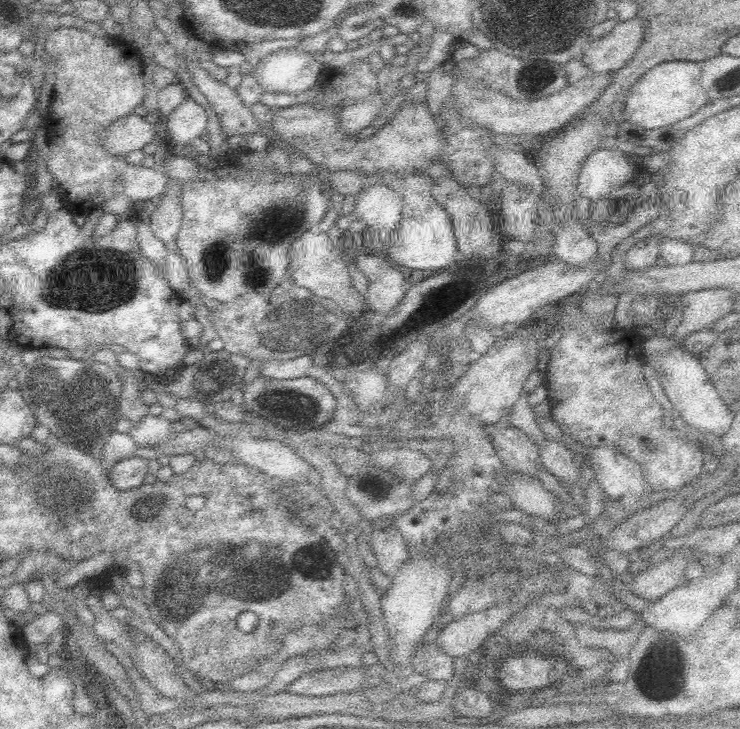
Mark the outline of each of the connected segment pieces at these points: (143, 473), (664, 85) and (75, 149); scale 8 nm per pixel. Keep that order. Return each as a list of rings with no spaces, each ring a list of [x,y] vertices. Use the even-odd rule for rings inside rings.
[[[134,455],[117,462],[110,468],[108,478],[117,490],[126,491],[141,487],[148,474],[148,460]]]
[[[678,60],[662,62],[650,68],[626,91],[623,96],[623,114],[627,116],[628,122],[648,130],[676,124],[709,101],[700,82],[700,63]]]
[[[63,27],[63,28],[56,28],[52,30],[50,33],[47,34],[45,37],[46,39],[46,49],[45,54],[49,55],[52,60],[54,61],[55,67],[54,71],[56,74],[56,85],[53,88],[52,96],[50,100],[52,104],[50,104],[50,112],[48,112],[47,123],[46,123],[46,132],[47,132],[47,139],[48,145],[50,148],[49,153],[49,161],[46,163],[46,168],[49,170],[51,175],[53,176],[52,181],[52,193],[56,193],[58,195],[58,199],[62,199],[62,203],[64,203],[64,208],[69,210],[71,213],[84,213],[87,214],[92,209],[98,208],[108,208],[109,203],[111,202],[113,197],[120,197],[121,194],[125,194],[133,203],[133,207],[143,206],[144,202],[153,203],[156,201],[161,194],[165,191],[165,188],[168,184],[168,180],[171,178],[162,170],[154,168],[144,168],[144,166],[139,165],[132,165],[128,164],[124,159],[114,157],[106,151],[106,147],[102,147],[100,145],[99,139],[99,132],[110,122],[114,119],[117,119],[121,116],[126,116],[133,112],[134,108],[137,106],[142,105],[143,98],[149,94],[149,92],[144,87],[144,80],[143,80],[143,66],[144,60],[142,59],[142,54],[138,53],[134,46],[132,45],[131,41],[124,35],[120,37],[113,36],[112,38],[102,37],[99,38],[94,35],[90,30],[83,30],[83,29],[76,29],[72,27]]]

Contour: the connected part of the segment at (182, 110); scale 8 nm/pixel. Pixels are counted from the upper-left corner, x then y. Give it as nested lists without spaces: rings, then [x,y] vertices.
[[[188,96],[167,114],[166,131],[176,148],[190,146],[193,139],[202,138],[206,125],[206,110]]]

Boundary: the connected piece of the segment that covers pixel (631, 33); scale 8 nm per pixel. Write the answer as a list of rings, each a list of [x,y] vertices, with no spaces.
[[[640,16],[626,22],[617,21],[609,34],[586,45],[583,62],[593,74],[616,72],[634,58],[646,32],[647,20]]]

